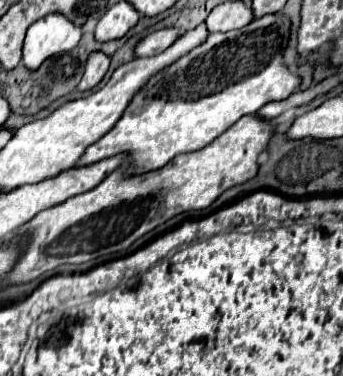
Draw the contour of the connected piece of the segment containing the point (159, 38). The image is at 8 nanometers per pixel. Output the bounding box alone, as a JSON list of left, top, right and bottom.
[135,28,179,56]

